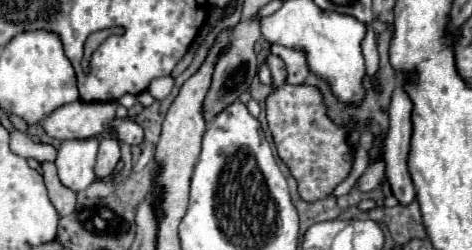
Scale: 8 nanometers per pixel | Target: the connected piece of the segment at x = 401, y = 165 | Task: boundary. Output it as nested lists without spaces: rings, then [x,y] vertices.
[[[397,87],[391,97],[389,109],[389,131],[385,139],[385,175],[391,185],[393,195],[405,207],[415,201],[415,187],[411,175],[407,171],[407,153],[409,153],[409,139],[411,139],[411,99]]]

